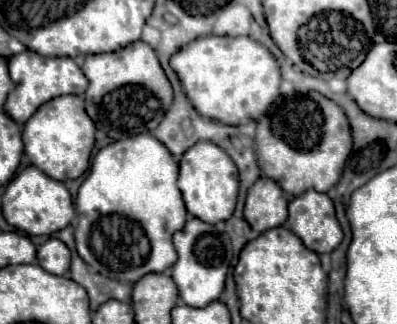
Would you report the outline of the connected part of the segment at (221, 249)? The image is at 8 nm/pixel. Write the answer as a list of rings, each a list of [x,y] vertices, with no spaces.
[[[190,218],[186,226],[174,234],[174,248],[178,252],[178,260],[172,266],[172,278],[178,286],[180,298],[192,308],[200,308],[208,302],[218,300],[224,290],[224,280],[232,260],[232,248],[226,234],[218,232],[212,224]]]

